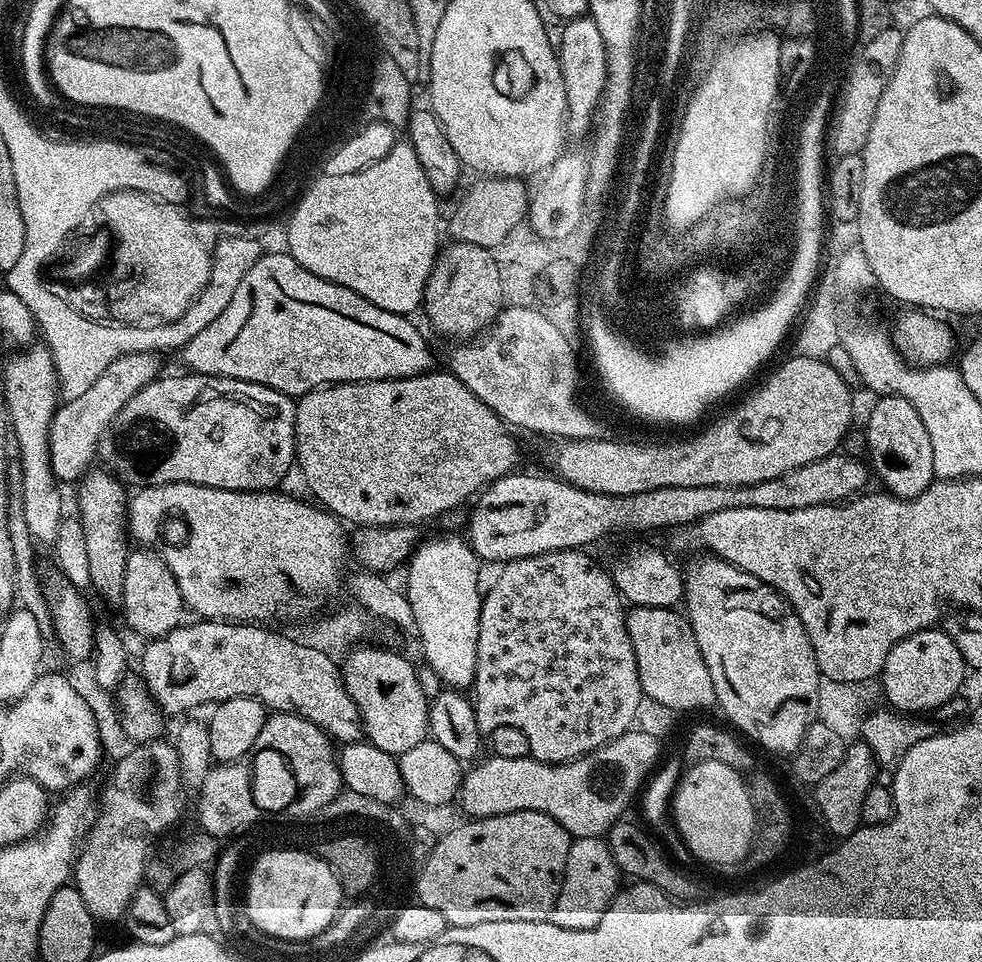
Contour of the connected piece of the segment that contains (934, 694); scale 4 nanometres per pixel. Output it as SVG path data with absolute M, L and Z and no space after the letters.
M939 627L924 628L899 640L886 654L886 662L878 677L884 683L884 694L897 713L932 714L955 696L961 695L966 665L958 646Z

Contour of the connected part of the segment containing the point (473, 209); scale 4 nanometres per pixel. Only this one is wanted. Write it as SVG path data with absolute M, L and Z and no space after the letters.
M490 176L477 180L480 181L465 194L464 201L453 214L448 228L452 231L453 241L494 250L525 223L530 188L524 185L527 183L523 179L511 176Z

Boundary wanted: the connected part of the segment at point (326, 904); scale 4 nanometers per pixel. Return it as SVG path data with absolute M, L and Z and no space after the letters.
M308 853L264 856L251 882L252 896L246 901L248 916L255 927L278 939L308 941L326 930L342 907L342 889L332 867Z

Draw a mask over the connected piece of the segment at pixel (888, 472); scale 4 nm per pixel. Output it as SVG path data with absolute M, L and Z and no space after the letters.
M882 396L875 401L868 416L868 456L871 471L893 496L904 500L922 494L937 479L934 472L933 447L918 411L906 400L896 396Z

